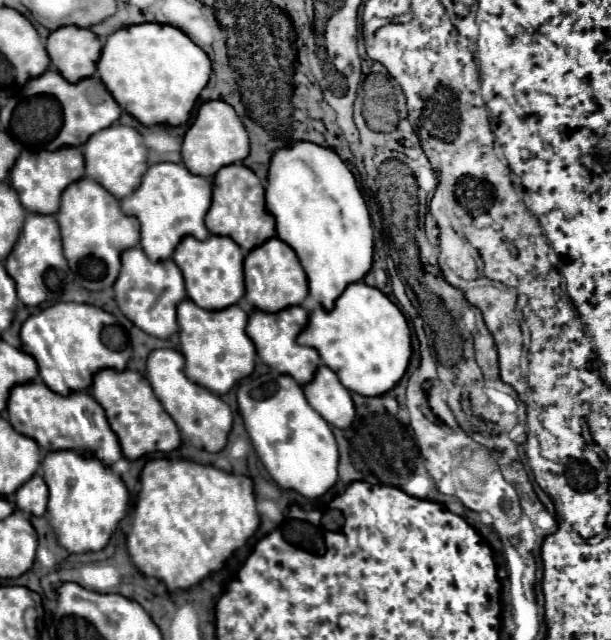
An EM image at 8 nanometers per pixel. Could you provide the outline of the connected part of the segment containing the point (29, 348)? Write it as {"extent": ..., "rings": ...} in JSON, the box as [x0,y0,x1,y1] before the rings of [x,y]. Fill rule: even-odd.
{"extent":[20,301,132,393],"rings":[[[60,301],[30,315],[20,329],[20,339],[22,351],[36,359],[42,381],[56,393],[66,393],[88,389],[92,375],[98,369],[126,369],[132,351],[124,333],[126,331],[118,327],[116,317],[100,307]]]}

